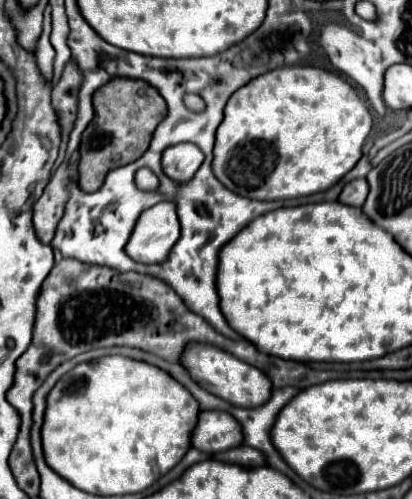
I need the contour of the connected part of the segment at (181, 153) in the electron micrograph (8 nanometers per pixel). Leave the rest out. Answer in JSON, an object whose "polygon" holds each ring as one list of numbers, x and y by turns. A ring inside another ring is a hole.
{"polygon":[[178,143,164,151,162,171,176,183,186,183,194,177,204,161,204,153,192,143]]}

